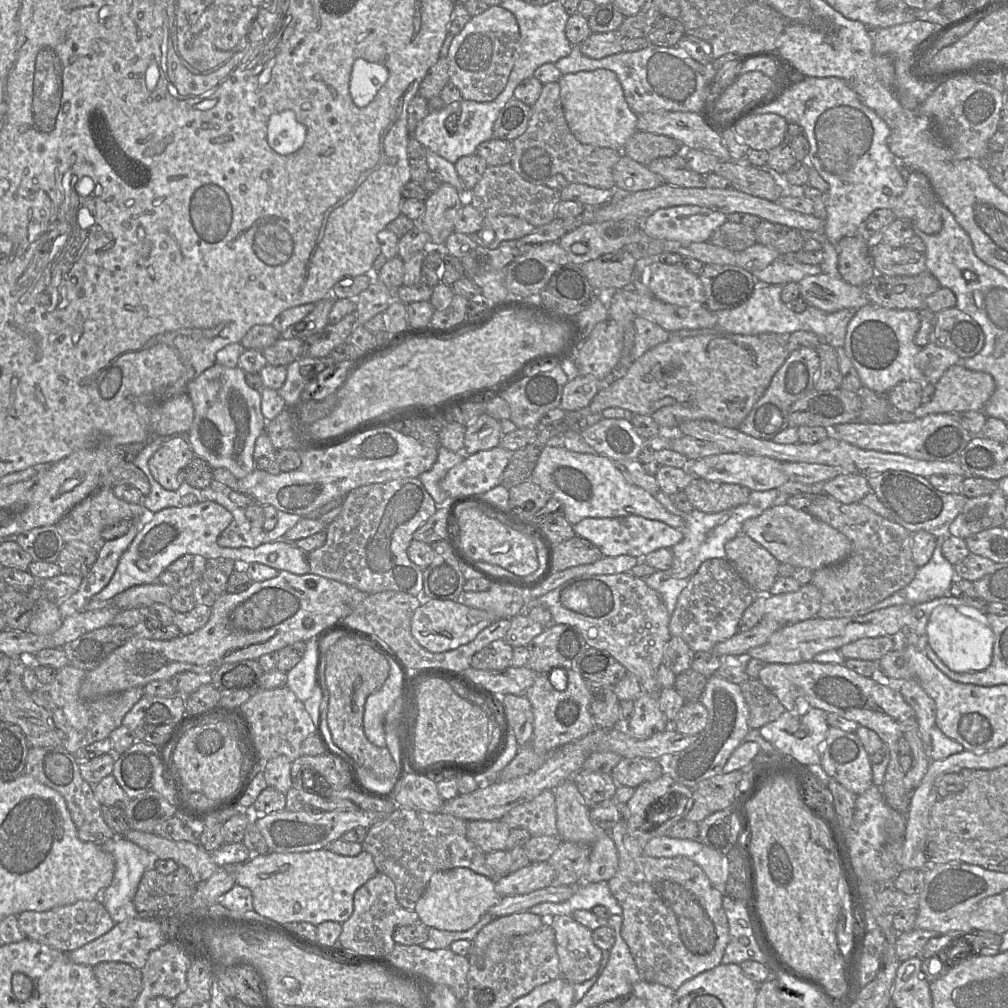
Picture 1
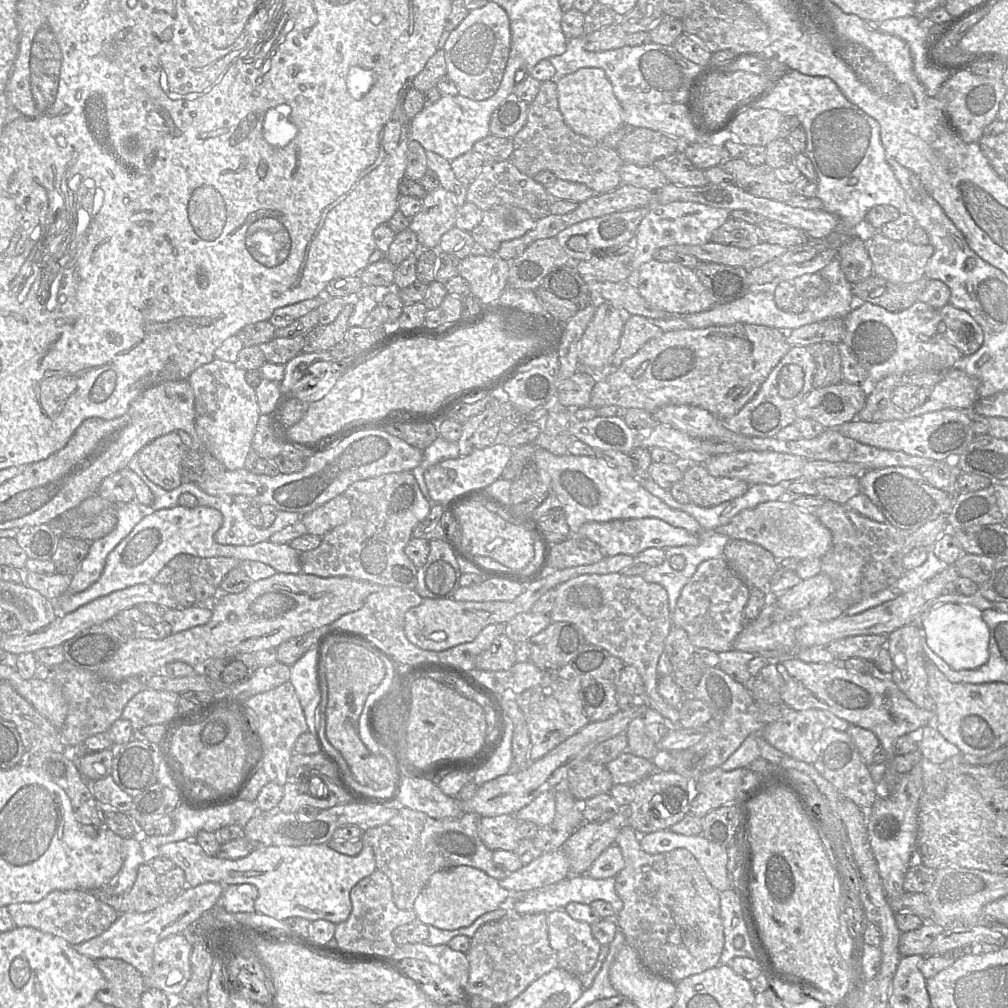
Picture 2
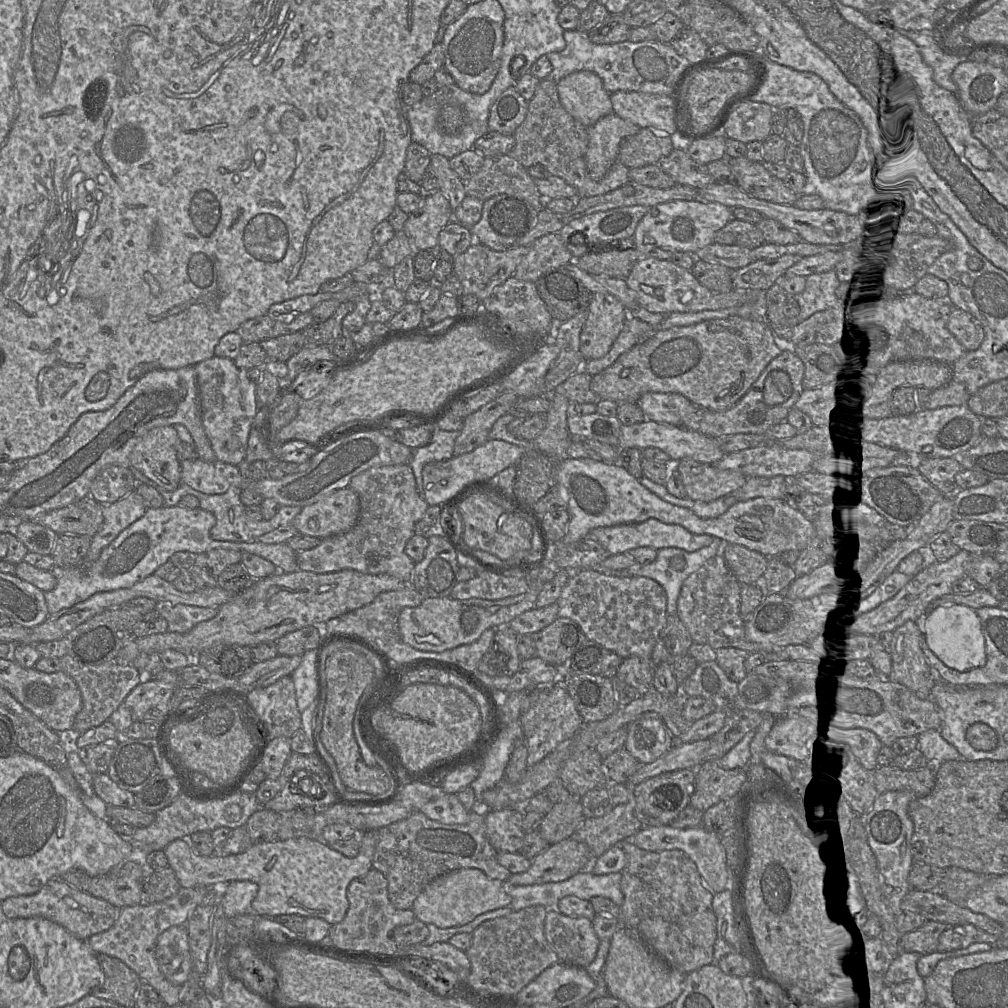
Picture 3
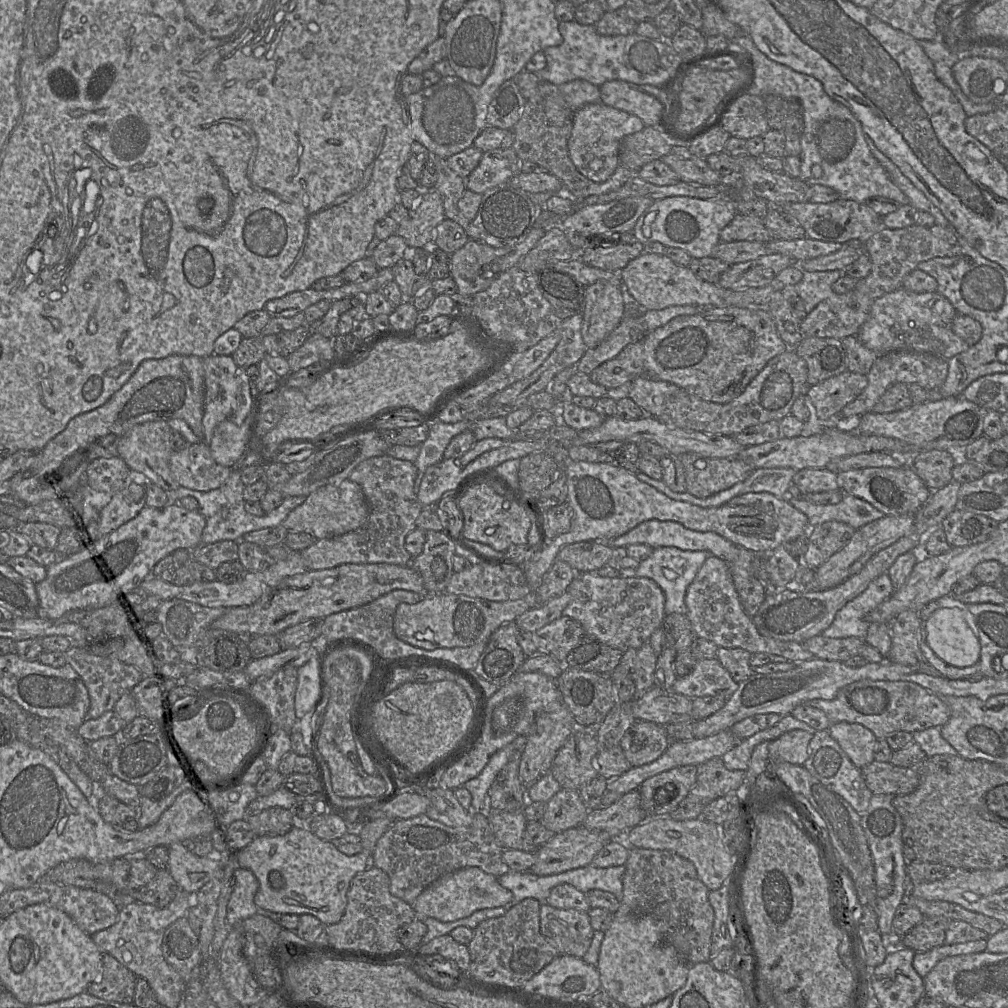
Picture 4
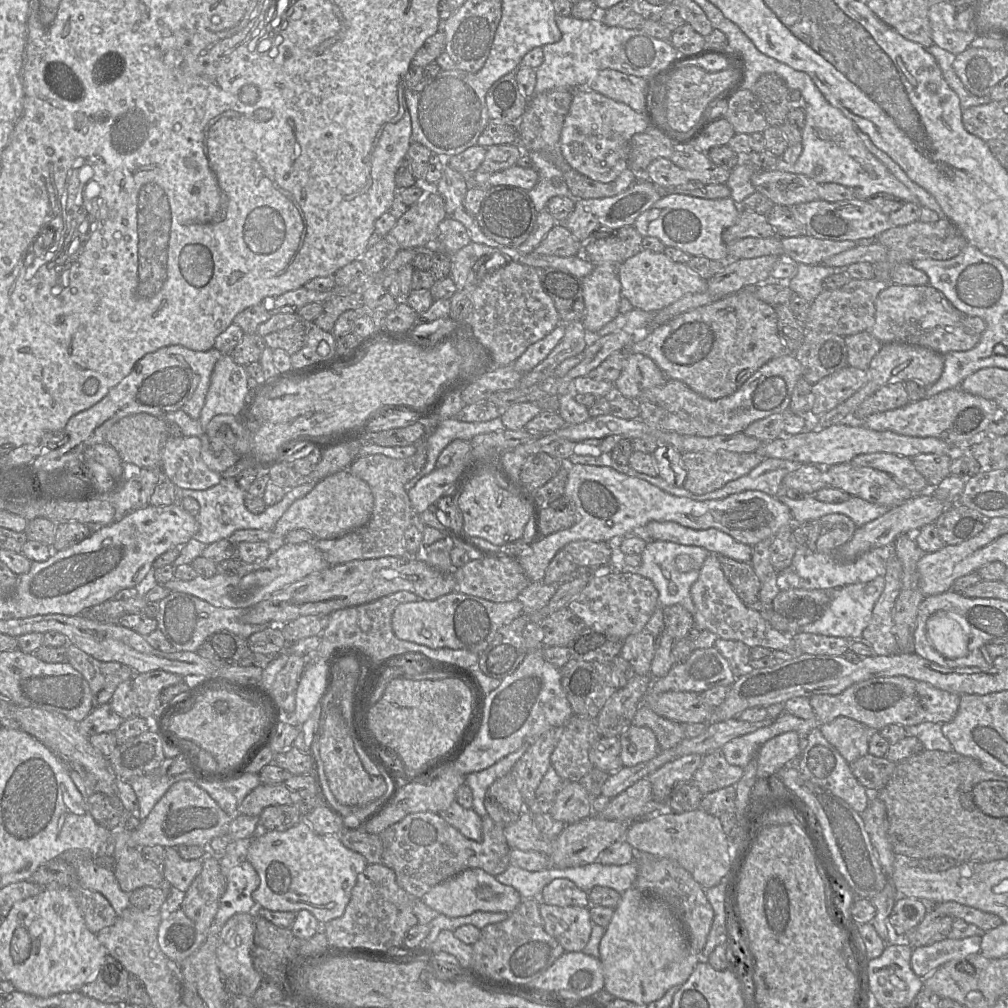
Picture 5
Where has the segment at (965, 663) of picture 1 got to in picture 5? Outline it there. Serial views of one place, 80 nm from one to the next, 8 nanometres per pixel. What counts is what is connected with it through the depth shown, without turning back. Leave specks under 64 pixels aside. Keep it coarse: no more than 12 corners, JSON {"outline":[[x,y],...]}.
{"outline":[[937,612],[926,623],[932,646],[947,658],[968,653],[957,620]]}

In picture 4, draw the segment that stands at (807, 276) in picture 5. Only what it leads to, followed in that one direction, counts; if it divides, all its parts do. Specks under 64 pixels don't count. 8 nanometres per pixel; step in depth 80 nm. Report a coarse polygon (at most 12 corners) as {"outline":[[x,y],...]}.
{"outline":[[840,270],[803,271],[791,292],[808,314],[834,293]]}

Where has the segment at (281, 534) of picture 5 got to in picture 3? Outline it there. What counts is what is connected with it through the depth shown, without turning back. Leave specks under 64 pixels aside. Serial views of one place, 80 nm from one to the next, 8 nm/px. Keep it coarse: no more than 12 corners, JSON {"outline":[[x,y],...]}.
{"outline":[[349,487],[302,508],[292,524],[321,540],[351,530],[358,495]]}

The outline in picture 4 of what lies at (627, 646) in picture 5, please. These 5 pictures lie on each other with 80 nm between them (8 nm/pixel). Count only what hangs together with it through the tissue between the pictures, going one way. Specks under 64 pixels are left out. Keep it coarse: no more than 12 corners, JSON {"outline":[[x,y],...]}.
{"outline":[[649,641],[623,652],[620,666],[637,697],[654,686],[657,656]]}

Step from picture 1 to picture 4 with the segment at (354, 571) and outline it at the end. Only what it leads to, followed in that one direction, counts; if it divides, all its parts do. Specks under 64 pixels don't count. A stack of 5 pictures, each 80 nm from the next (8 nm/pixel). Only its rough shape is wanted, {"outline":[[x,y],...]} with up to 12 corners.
{"outline":[[361,462],[368,519],[302,550],[307,570],[410,566],[405,538],[423,508],[413,462]]}

